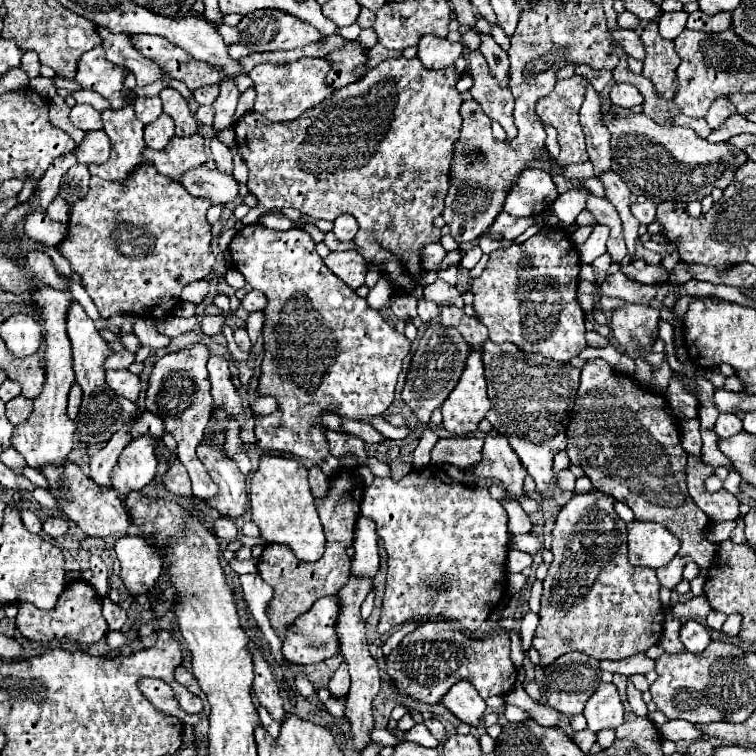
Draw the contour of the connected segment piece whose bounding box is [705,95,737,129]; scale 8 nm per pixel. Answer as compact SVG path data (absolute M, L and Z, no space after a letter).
M719 95L713 103L711 103L711 107L709 107L709 111L707 111L707 115L705 115L705 121L713 127L713 129L717 129L729 115L733 115L733 113L737 113L737 109L735 109L735 105L729 101L729 97L727 95Z

